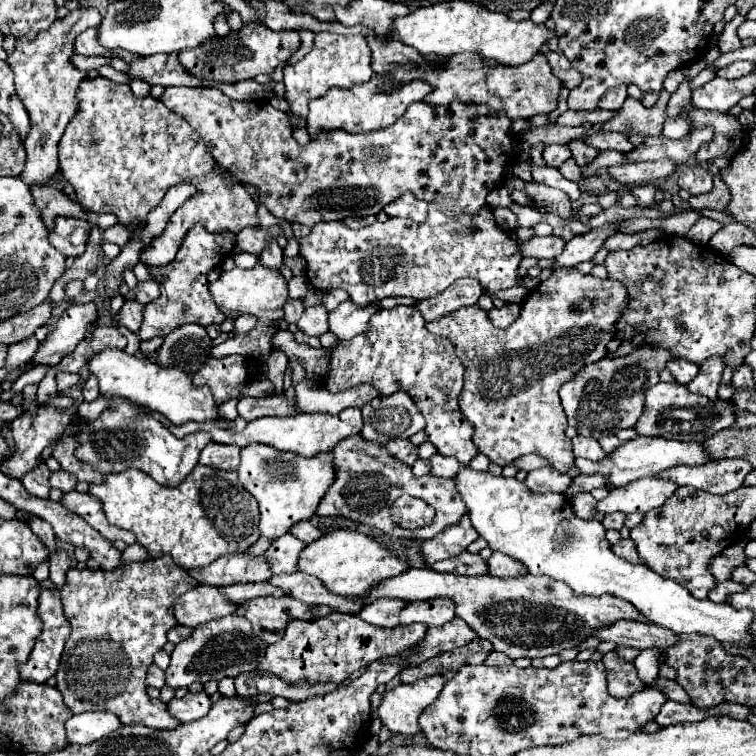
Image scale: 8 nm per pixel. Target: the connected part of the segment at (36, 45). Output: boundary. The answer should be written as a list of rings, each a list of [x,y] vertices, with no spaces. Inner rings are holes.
[[[95,6],[81,8],[71,14],[73,20],[65,18],[55,20],[47,32],[37,34],[35,40],[17,40],[15,50],[7,56],[7,64],[11,66],[15,74],[15,88],[17,96],[21,98],[25,110],[31,118],[31,132],[29,140],[25,140],[27,150],[27,164],[25,170],[19,174],[23,182],[29,186],[33,182],[49,182],[57,170],[57,144],[63,136],[65,126],[73,118],[77,110],[77,98],[75,90],[81,80],[87,78],[85,72],[77,70],[69,58],[73,56],[73,38],[77,32],[83,32],[91,26],[97,26],[101,22],[101,14]]]

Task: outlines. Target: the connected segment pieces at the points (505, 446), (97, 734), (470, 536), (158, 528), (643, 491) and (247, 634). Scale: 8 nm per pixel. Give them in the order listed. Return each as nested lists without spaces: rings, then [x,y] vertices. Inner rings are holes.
[[[575,268],[553,270],[549,280],[541,282],[537,290],[531,290],[527,300],[521,304],[519,318],[507,328],[499,330],[489,320],[489,314],[477,304],[465,306],[439,320],[427,322],[427,328],[435,336],[449,338],[455,346],[457,356],[465,366],[465,386],[459,398],[463,416],[473,426],[473,444],[481,454],[499,466],[511,464],[515,458],[525,454],[537,454],[549,462],[551,468],[567,474],[575,458],[571,452],[571,440],[565,436],[567,414],[559,402],[559,388],[573,378],[573,374],[587,364],[593,364],[607,356],[607,342],[615,336],[615,322],[627,302],[627,290],[615,280],[601,280],[595,276],[581,274]],[[581,298],[595,300],[595,306],[587,312],[573,312],[573,304]]]
[[[81,712],[73,714],[65,722],[65,734],[69,744],[89,744],[103,738],[121,726],[119,718],[109,712]]]
[[[465,514],[459,524],[449,526],[435,538],[421,542],[421,548],[419,548],[421,558],[425,566],[433,566],[433,562],[437,560],[445,560],[453,554],[461,554],[461,550],[465,550],[477,536],[479,536],[477,530],[473,528],[469,516]]]
[[[197,464],[179,486],[165,488],[157,484],[149,474],[131,468],[119,474],[107,474],[103,484],[89,484],[89,494],[101,500],[109,524],[135,532],[137,544],[145,546],[153,558],[169,554],[185,570],[207,566],[223,554],[245,552],[259,538],[257,500],[253,500],[253,496],[241,486],[237,472],[225,472],[225,470]]]
[[[655,476],[641,478],[635,482],[629,482],[623,488],[613,488],[605,500],[599,500],[595,504],[595,510],[601,514],[633,514],[633,512],[649,512],[657,506],[661,506],[677,486],[673,482],[661,482]]]
[[[237,614],[223,616],[205,626],[197,626],[187,640],[175,646],[171,654],[171,664],[165,670],[167,686],[181,688],[181,686],[191,686],[193,682],[205,684],[209,680],[221,680],[225,676],[235,678],[237,674],[253,672],[257,670],[257,662],[261,662],[265,654],[265,646],[267,644],[253,634],[249,620]]]

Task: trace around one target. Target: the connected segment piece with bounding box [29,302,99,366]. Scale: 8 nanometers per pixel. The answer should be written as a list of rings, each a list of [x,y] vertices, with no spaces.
[[[95,302],[71,304],[63,316],[57,320],[55,330],[43,340],[35,358],[29,364],[59,364],[61,358],[71,354],[77,344],[85,338],[87,328],[91,328],[99,318],[99,308]]]

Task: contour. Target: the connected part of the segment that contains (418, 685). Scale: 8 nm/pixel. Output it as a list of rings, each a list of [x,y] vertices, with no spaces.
[[[443,676],[423,678],[413,684],[399,684],[387,690],[379,704],[379,720],[391,732],[397,734],[417,734],[419,714],[439,696],[443,688]]]

